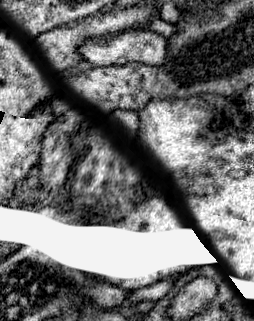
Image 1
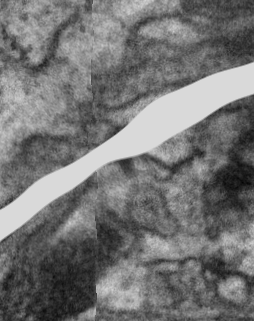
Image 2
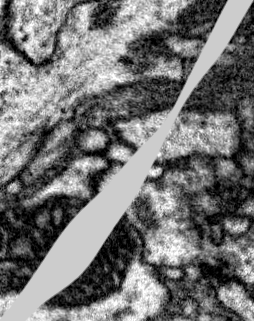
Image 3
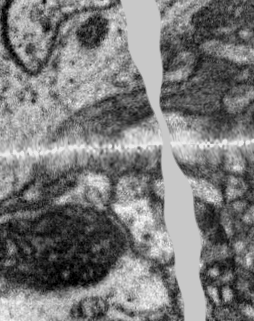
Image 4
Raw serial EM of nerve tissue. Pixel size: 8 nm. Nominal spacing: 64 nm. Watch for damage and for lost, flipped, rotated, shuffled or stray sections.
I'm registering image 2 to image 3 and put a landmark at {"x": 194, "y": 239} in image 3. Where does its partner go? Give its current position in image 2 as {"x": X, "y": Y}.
{"x": 193, "y": 233}

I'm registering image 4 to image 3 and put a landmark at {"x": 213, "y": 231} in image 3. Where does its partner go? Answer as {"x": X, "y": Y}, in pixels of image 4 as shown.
{"x": 226, "y": 220}

